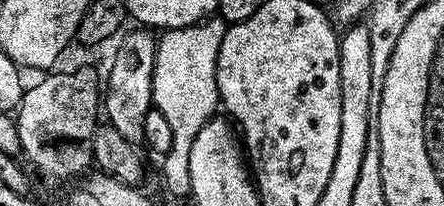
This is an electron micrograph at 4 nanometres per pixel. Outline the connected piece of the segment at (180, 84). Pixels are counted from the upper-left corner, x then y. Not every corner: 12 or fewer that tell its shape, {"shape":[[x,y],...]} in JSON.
{"shape":[[212,16],[162,31],[153,106],[169,120],[162,159],[188,189],[189,148],[220,109],[217,52],[228,23]]}

